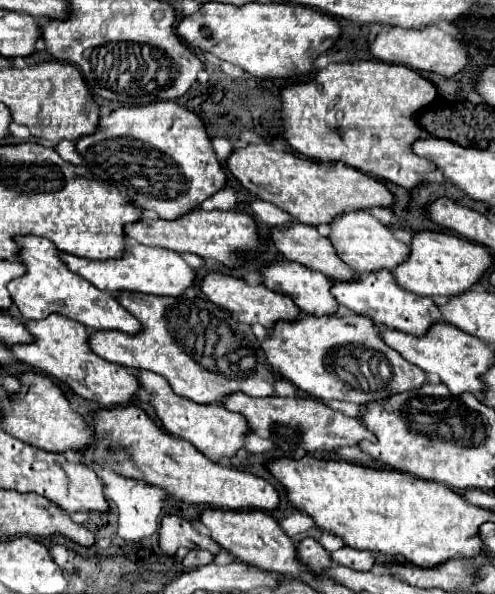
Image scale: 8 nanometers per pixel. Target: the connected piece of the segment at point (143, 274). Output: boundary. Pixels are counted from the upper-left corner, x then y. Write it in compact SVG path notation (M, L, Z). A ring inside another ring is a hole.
M129 243L125 257L121 259L109 259L109 261L91 261L91 259L79 259L75 255L63 253L63 261L67 267L81 275L83 279L91 281L97 289L119 293L119 291L131 291L131 293L145 293L145 295L163 295L163 297L181 297L195 281L195 271L183 261L183 257L169 249L159 247L145 247L139 243Z

